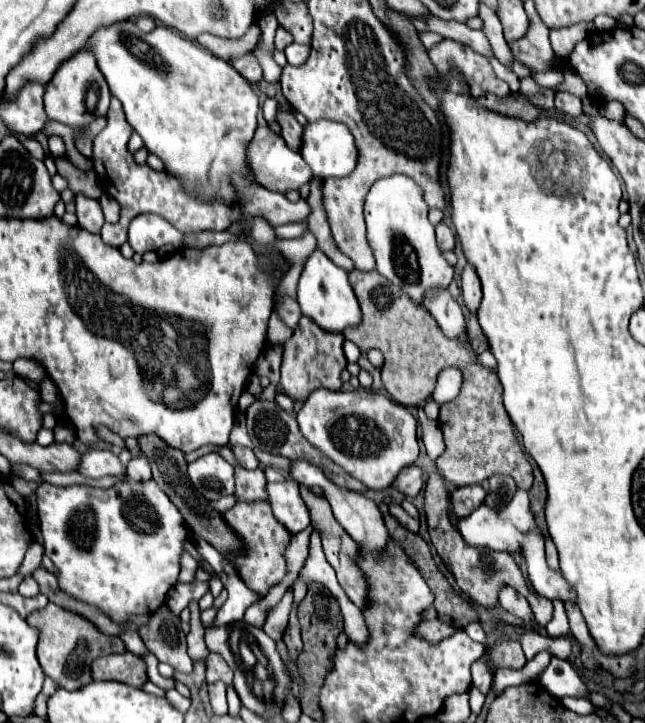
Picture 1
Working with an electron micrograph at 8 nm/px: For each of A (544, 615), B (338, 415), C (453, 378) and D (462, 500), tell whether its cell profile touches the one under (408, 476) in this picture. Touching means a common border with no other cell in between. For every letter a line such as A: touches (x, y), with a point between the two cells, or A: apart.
A: touches (425, 483)
B: touches (399, 473)
C: apart
D: apart

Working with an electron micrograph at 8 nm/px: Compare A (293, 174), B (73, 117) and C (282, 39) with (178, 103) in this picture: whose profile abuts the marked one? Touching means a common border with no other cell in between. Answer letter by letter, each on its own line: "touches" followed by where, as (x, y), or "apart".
A: touches (245, 153)
B: touches (99, 70)
C: apart

